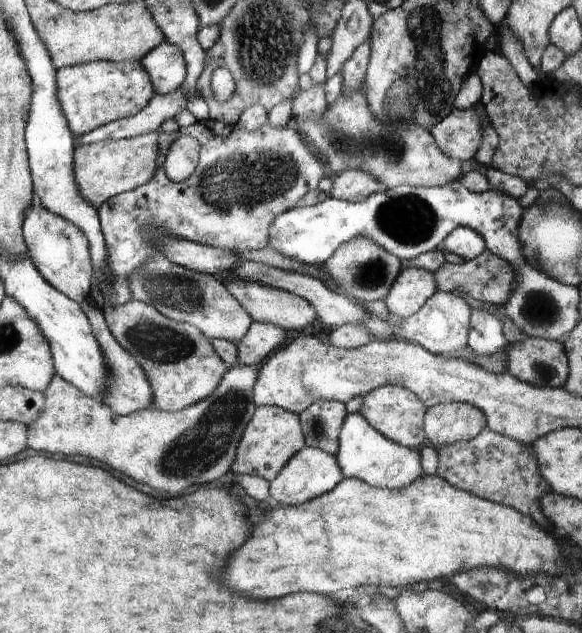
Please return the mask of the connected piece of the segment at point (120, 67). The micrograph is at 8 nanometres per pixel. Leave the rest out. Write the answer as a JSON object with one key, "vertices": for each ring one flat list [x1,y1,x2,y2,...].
{"vertices":[[97,60,57,70,61,109,73,134,85,135,115,120,136,116,155,94,155,86,143,61,115,63]]}

